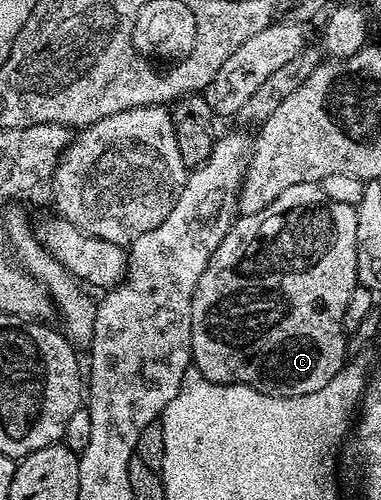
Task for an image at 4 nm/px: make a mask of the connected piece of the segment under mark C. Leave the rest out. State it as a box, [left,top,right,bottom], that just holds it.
[191,184,357,396]

